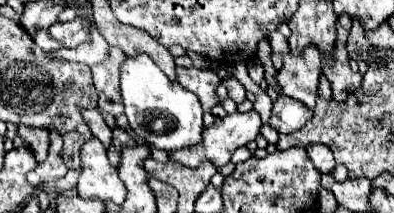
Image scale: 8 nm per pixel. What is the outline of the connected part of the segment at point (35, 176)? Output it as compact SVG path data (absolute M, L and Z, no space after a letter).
M49 131L49 137L51 137L51 147L49 147L49 157L39 163L29 175L27 175L27 181L37 187L39 183L43 181L51 181L51 179L59 179L67 173L67 165L63 163L63 157L61 157L61 149L63 149L63 137L57 133L57 131Z

